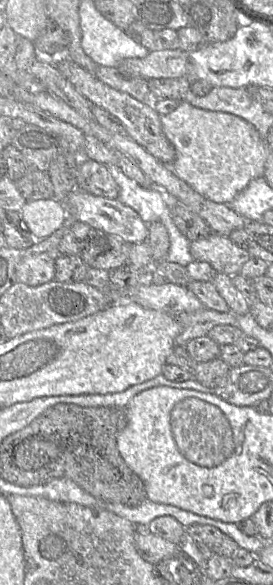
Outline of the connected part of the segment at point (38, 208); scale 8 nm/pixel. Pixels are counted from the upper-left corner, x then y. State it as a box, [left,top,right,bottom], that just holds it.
[20,198,67,240]

